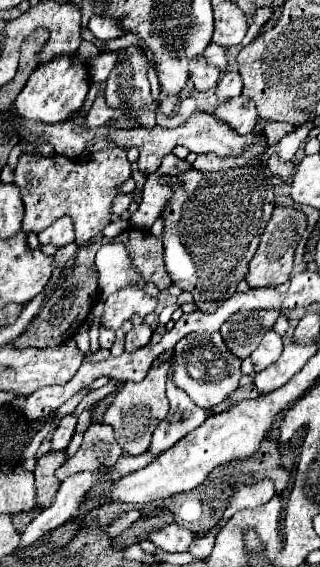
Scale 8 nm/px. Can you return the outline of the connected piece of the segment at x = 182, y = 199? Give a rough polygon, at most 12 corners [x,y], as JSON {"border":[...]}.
{"border":[[263,167],[171,185],[165,269],[229,299],[275,207]]}

